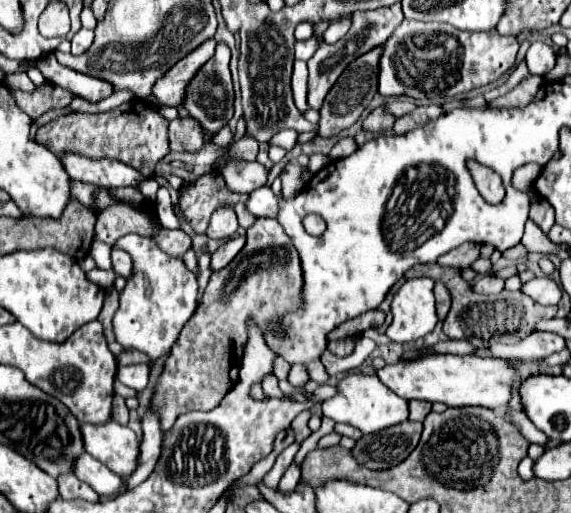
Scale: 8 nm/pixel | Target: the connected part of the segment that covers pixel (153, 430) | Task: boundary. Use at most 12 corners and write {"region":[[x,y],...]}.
{"region":[[151,406],[141,422],[141,466],[129,477],[133,490],[153,472],[163,434]]}

